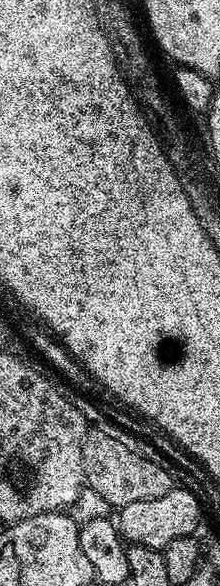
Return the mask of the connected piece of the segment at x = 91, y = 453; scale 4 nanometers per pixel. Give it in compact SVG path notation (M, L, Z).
M101 421L87 426L84 445L82 446L82 478L85 486L90 487L107 503L111 509L124 505L132 505L132 501L152 501L152 497L164 497L176 485L172 472L166 468L164 460L158 456L158 451L150 443L145 443L133 431L125 431L109 421Z

